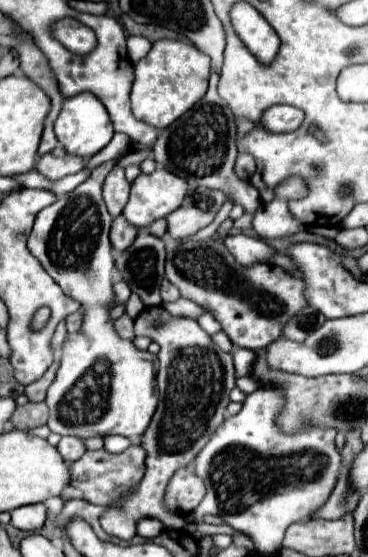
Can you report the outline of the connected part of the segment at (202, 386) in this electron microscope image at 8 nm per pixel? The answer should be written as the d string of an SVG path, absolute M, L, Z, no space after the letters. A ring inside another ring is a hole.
M163 305L147 307L135 319L135 335L149 337L161 345L157 355L161 361L161 369L157 373L159 407L141 439L141 447L147 451L147 471L143 483L113 501L113 505L109 505L101 515L101 527L109 535L123 541L129 541L135 535L137 521L145 517L159 519L165 529L183 529L187 525L183 517L167 511L163 503L165 487L177 469L187 467L197 457L215 429L223 423L229 393L235 387L233 355L221 351L195 319L173 317ZM157 321L161 321L161 327L155 327Z

